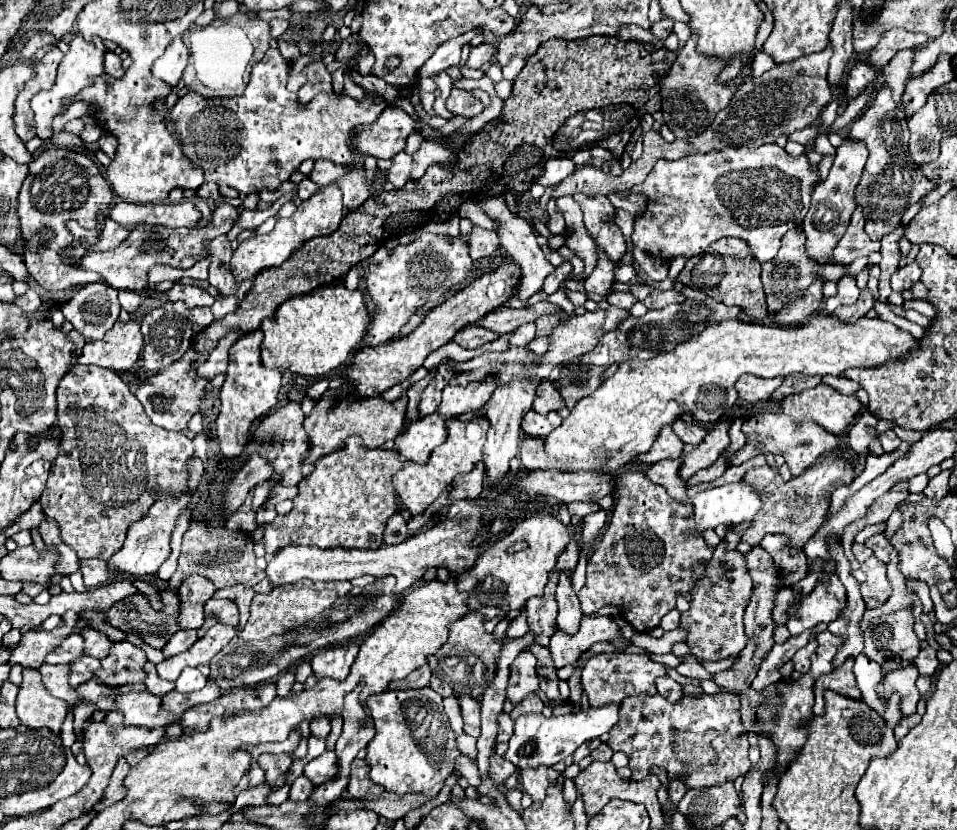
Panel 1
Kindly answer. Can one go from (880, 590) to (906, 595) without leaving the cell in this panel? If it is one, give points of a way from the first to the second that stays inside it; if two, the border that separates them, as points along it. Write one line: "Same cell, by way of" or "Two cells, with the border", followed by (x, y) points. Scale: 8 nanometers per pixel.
Two cells, with the border (867, 609), (876, 609), (882, 607), (882, 604), (885, 604), (890, 599), (893, 584), (890, 582), (890, 580), (888, 580), (887, 577), (887, 565)

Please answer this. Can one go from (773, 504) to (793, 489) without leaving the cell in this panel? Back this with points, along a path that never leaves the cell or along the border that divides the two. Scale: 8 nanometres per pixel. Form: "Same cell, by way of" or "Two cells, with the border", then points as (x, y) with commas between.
Same cell, by way of (782, 496)

